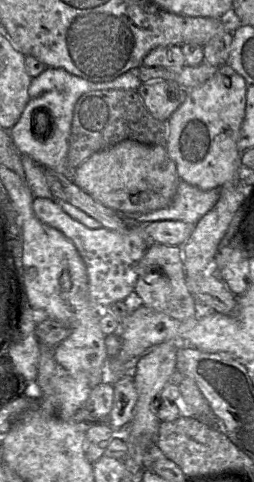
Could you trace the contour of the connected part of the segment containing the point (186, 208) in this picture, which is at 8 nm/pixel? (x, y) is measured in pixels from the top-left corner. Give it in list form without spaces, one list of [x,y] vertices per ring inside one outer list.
[[[180,180],[173,201],[165,208],[148,213],[124,214],[142,224],[154,221],[177,220],[195,225],[217,203],[220,188],[202,190]]]

